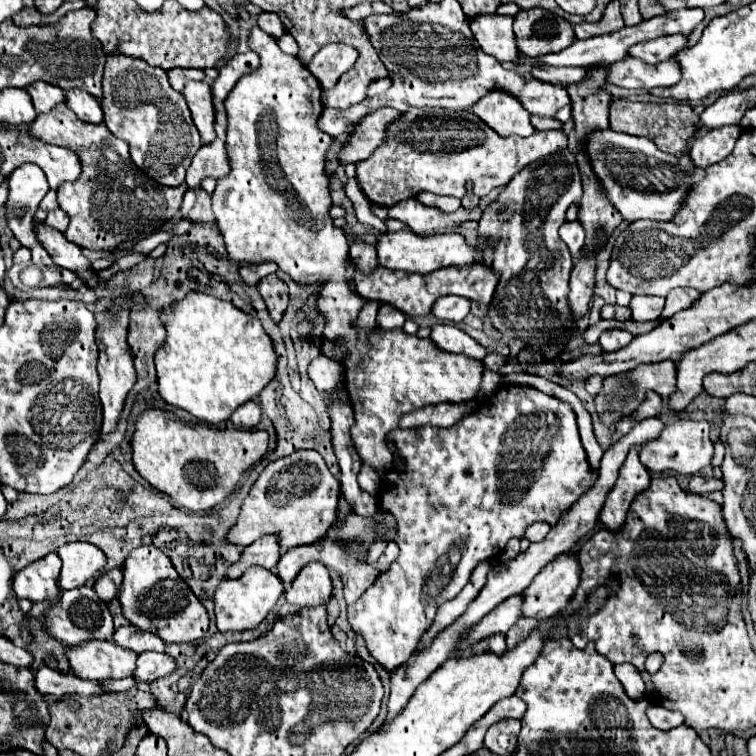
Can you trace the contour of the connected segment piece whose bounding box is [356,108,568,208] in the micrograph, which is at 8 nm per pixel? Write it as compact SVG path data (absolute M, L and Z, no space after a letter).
M412 108L388 128L384 144L370 158L356 164L356 180L370 202L386 208L414 198L418 192L462 198L466 186L472 186L474 194L482 198L490 190L508 184L528 164L566 146L568 136L564 130L538 130L528 138L504 138L470 110Z

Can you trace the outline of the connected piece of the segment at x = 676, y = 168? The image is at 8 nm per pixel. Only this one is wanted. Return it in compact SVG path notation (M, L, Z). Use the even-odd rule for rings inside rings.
M610 128L606 132L594 132L594 136L590 136L592 140L588 142L588 152L594 174L602 180L610 202L616 206L616 210L628 224L636 220L666 222L682 210L686 196L692 188L688 184L688 178L696 170L690 158L690 150L694 140L698 140L700 136L702 134L698 132L686 142L686 150L682 156L660 152L652 140L620 134Z

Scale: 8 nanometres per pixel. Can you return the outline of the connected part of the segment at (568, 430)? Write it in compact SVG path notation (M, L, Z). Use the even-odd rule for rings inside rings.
M508 384L508 388L502 386L494 394L492 400L488 400L478 410L474 410L462 424L456 424L456 428L434 428L434 426L426 426L426 428L420 428L420 430L400 430L398 428L396 432L390 434L388 440L394 440L394 444L398 448L398 456L404 460L404 468L392 468L384 476L382 488L380 488L380 506L384 510L390 510L396 516L396 522L398 522L398 536L396 536L398 542L396 544L400 546L400 556L396 558L396 562L386 572L382 572L378 576L378 580L352 606L348 606L348 622L350 622L352 630L366 640L366 648L370 650L370 654L386 670L394 670L394 668L398 668L398 664L404 664L412 656L412 652L416 650L422 634L432 624L440 602L444 604L446 600L452 600L466 586L472 570L476 568L476 564L480 560L498 556L510 538L522 538L526 528L534 522L548 522L550 526L554 526L558 522L560 514L566 508L570 508L570 504L574 504L574 500L578 500L578 496L582 492L586 492L586 488L590 488L598 480L598 470L594 470L588 464L572 408L568 404L560 402L558 398L548 396L548 394L544 394L536 388L530 388L530 386L510 386L510 384Z

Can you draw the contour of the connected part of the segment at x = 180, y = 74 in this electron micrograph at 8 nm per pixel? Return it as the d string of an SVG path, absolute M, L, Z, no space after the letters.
M174 68L174 70L170 70L170 72L168 72L168 78L170 78L172 88L174 88L174 90L178 90L178 92L182 92L182 90L184 90L184 86L186 86L186 82L190 82L190 80L204 80L204 78L206 78L206 74L204 74L204 70Z

